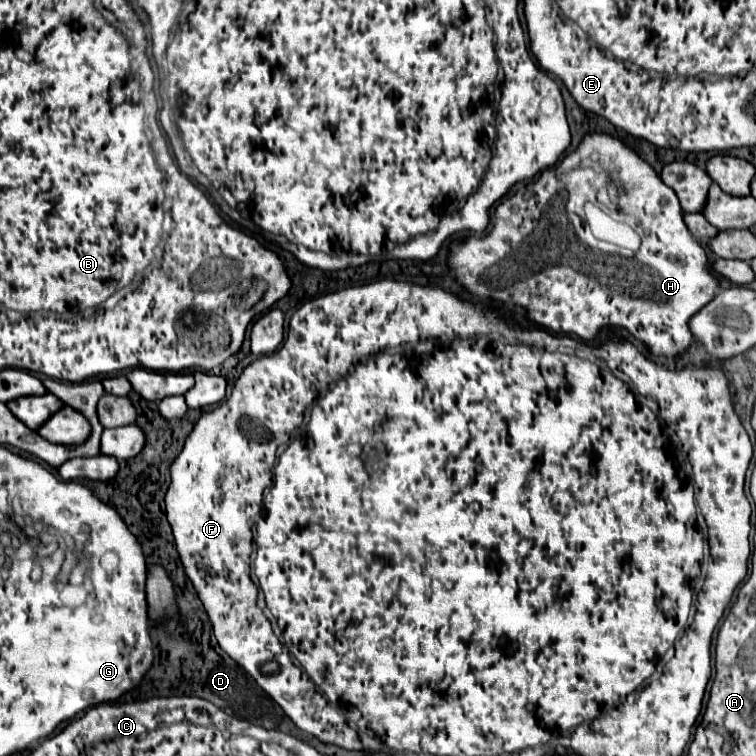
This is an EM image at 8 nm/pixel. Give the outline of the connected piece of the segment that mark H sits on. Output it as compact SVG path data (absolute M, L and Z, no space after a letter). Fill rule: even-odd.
M588 135L572 155L518 189L514 197L504 199L494 211L494 227L486 237L452 243L448 265L456 273L456 279L474 295L504 305L518 305L542 329L558 335L576 335L584 341L590 341L602 329L622 329L640 339L654 357L670 357L696 343L688 329L688 319L718 293L718 277L710 271L704 247L686 231L682 213L674 191L632 149L610 135ZM588 169L604 179L596 183L594 175L588 175ZM604 183L608 187L616 185L618 211L636 221L634 231L642 239L638 253L598 241L588 223L584 223L584 205L596 201L592 195Z

